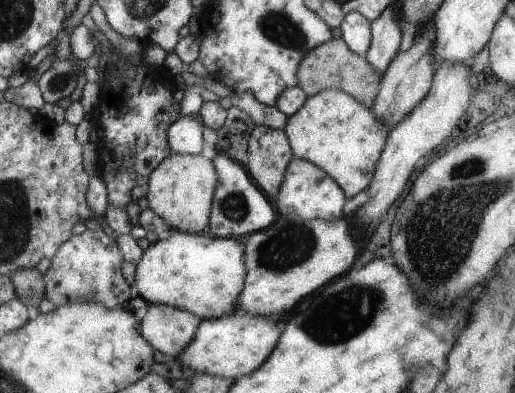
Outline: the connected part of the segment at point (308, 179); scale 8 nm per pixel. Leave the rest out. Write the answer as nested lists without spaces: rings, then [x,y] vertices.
[[[293,158],[286,171],[275,205],[277,205],[277,210],[280,210],[285,217],[299,216],[309,220],[337,220],[337,218],[343,216],[343,204],[345,204],[346,197],[343,196],[344,190],[341,190],[339,185],[340,183],[336,179],[316,164],[300,158]]]

